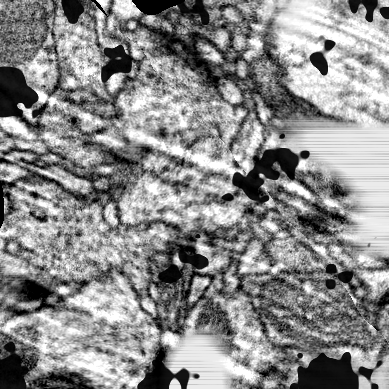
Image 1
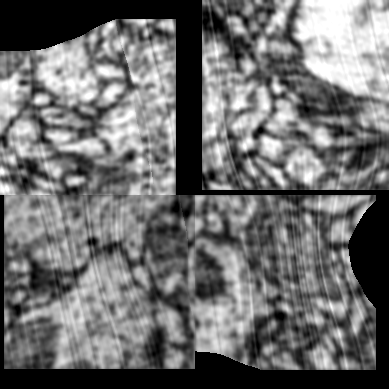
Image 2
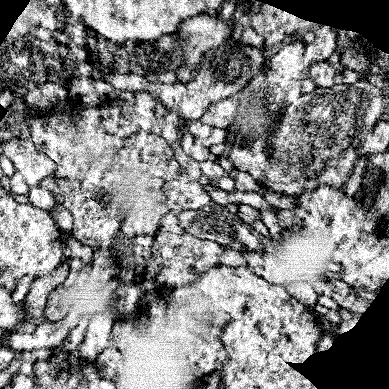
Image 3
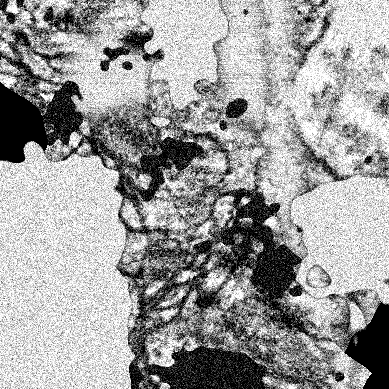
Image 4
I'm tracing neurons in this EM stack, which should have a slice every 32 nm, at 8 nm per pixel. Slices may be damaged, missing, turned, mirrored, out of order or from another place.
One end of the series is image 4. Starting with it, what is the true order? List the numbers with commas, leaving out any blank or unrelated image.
4, 3, 2, 1

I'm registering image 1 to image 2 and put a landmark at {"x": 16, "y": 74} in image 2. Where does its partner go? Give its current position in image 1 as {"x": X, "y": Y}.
{"x": 40, "y": 53}

